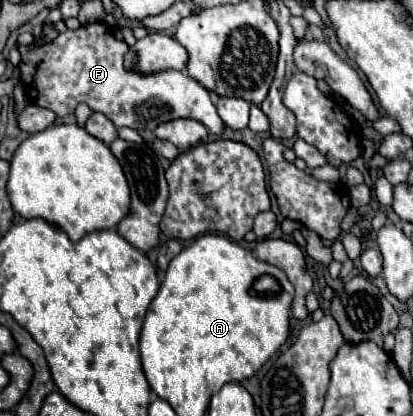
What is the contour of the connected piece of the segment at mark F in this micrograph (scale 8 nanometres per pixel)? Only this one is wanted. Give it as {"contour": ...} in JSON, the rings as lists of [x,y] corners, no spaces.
{"contour":[[[93,22],[93,24],[85,24],[79,30],[67,30],[65,34],[59,34],[53,42],[45,44],[45,46],[19,46],[21,52],[21,78],[23,84],[27,88],[29,100],[37,106],[49,108],[53,110],[57,116],[67,116],[73,114],[77,104],[87,104],[91,110],[105,114],[115,128],[127,126],[133,130],[155,130],[159,124],[163,122],[171,122],[177,118],[191,118],[197,120],[201,124],[205,124],[205,128],[211,134],[221,136],[225,132],[225,122],[219,118],[215,104],[211,102],[209,90],[205,86],[201,86],[197,80],[193,80],[191,76],[187,76],[185,72],[179,70],[163,70],[157,74],[137,74],[137,72],[127,72],[123,68],[123,54],[129,50],[129,46],[125,42],[117,42],[113,32],[103,24],[103,22]]]}

